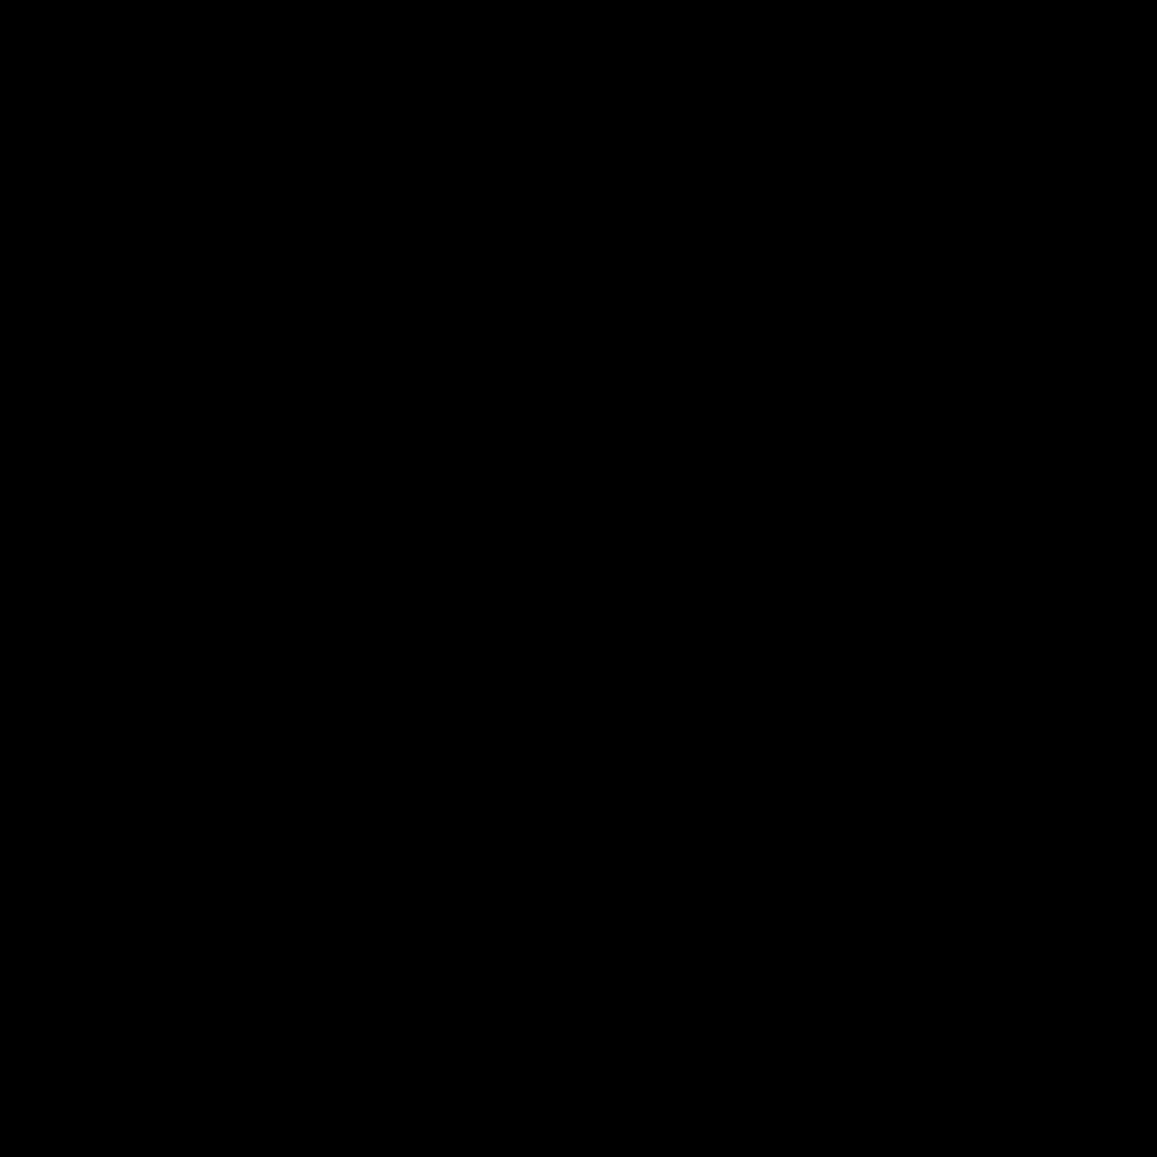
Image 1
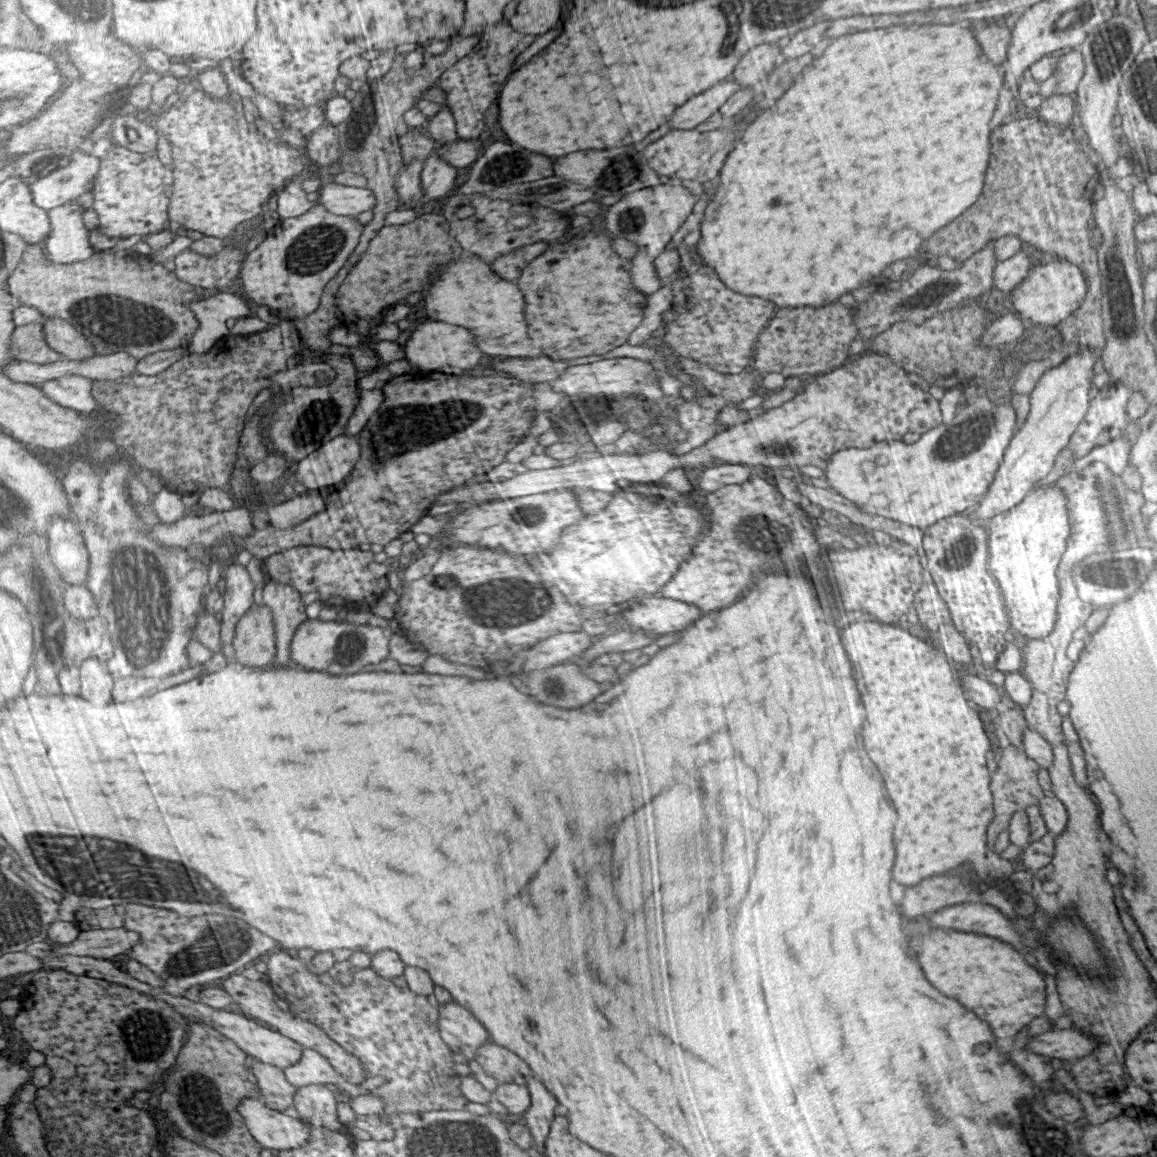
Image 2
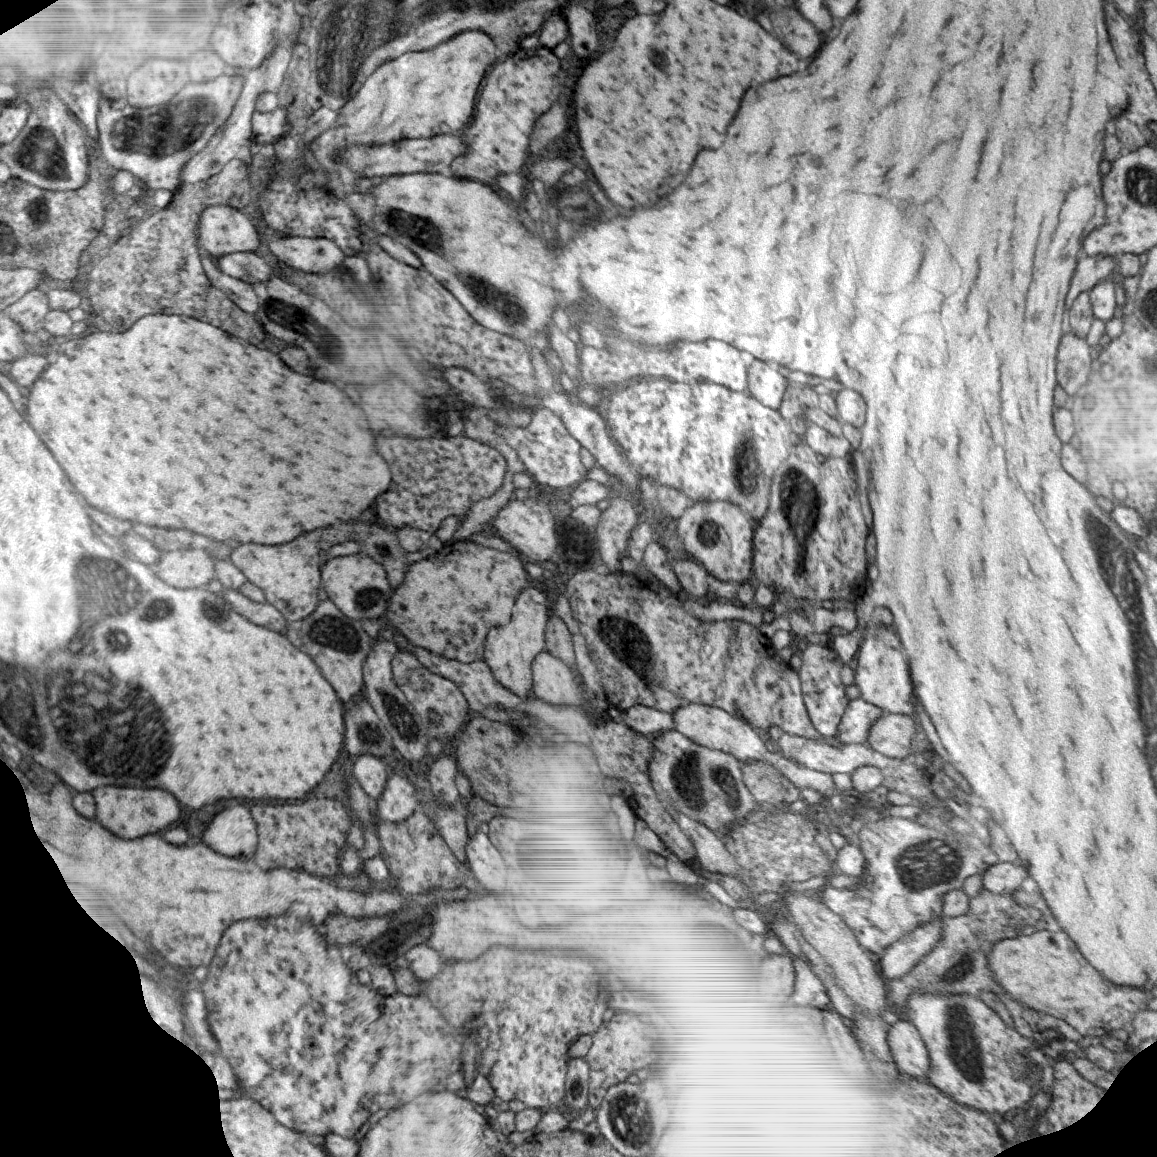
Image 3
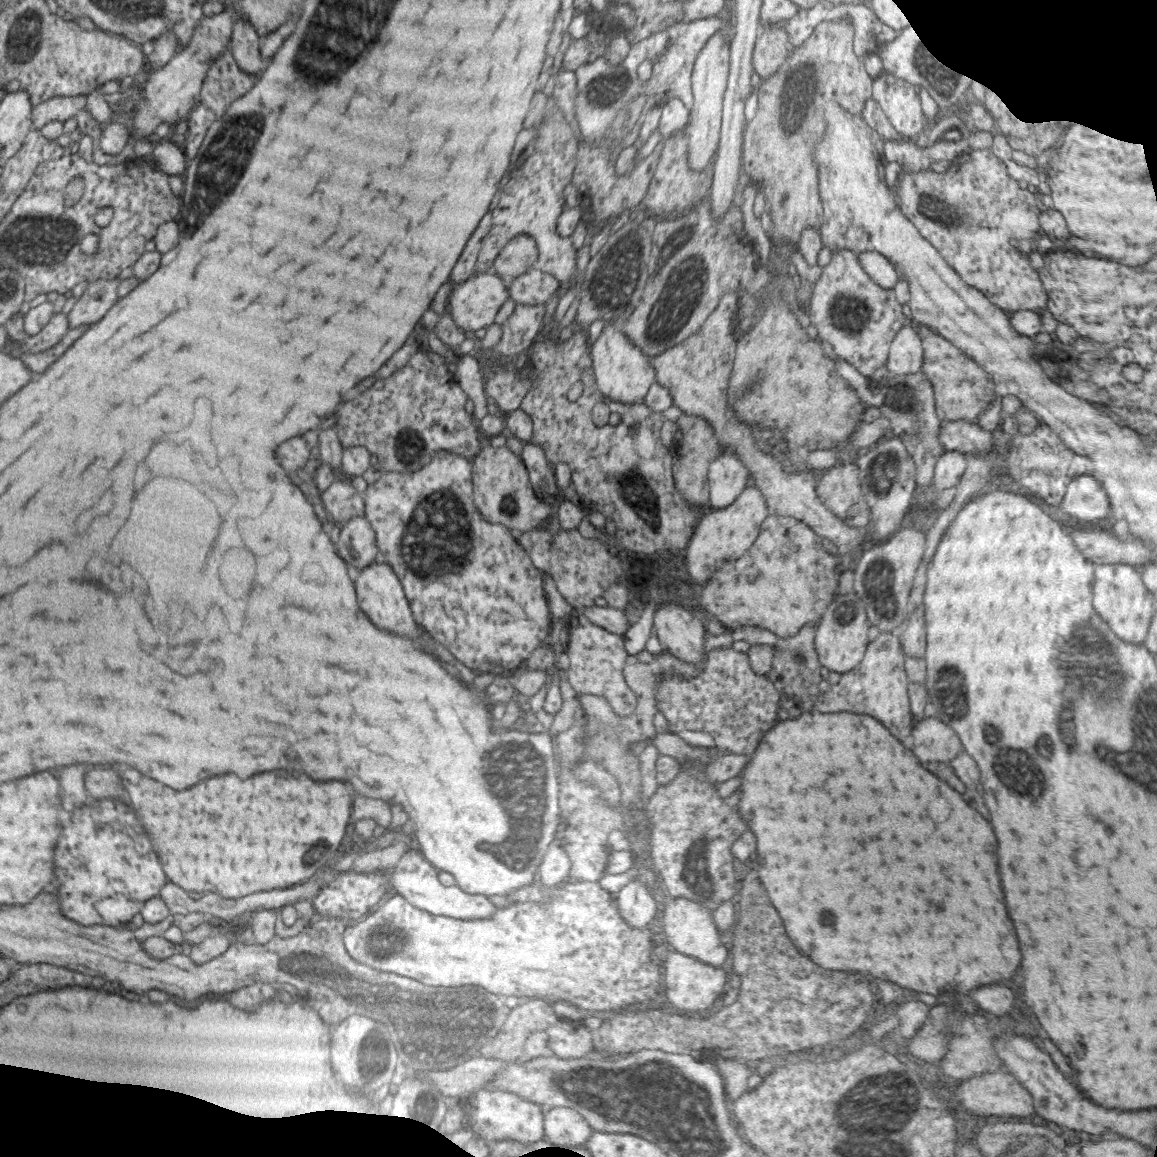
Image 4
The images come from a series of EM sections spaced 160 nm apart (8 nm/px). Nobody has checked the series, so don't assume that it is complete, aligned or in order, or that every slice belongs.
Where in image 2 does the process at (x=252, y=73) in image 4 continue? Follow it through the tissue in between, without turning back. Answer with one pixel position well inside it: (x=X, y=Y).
(x=100, y=943)

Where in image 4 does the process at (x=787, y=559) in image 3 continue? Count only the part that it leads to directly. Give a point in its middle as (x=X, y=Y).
(x=404, y=419)

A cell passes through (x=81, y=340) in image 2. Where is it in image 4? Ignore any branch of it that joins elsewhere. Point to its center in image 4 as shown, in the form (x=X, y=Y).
(x=771, y=48)

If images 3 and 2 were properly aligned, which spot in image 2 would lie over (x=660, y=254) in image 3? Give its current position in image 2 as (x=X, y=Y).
(x=816, y=616)

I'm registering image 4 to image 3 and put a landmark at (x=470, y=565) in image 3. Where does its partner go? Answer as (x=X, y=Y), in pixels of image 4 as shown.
(x=731, y=608)

